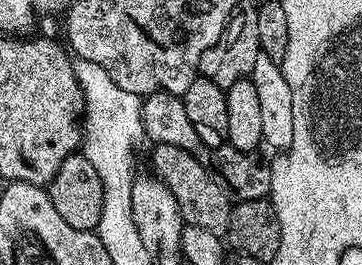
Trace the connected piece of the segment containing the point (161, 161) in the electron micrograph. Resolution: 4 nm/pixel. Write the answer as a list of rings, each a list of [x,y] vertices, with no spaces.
[[[154,144],[154,153],[150,156],[153,175],[157,176],[168,190],[172,190],[172,198],[176,198],[176,206],[180,206],[183,221],[194,226],[204,226],[204,230],[212,230],[212,234],[225,237],[228,230],[228,218],[232,201],[230,196],[214,181],[214,175],[205,168],[188,150],[180,150],[180,146],[171,144]]]

